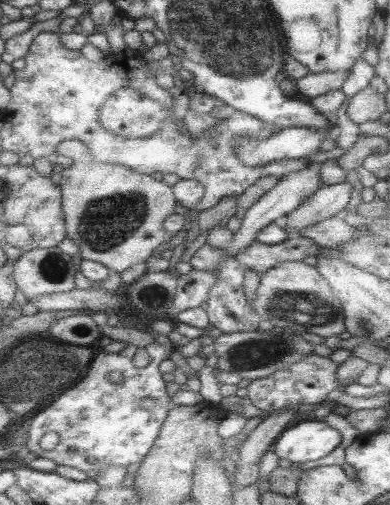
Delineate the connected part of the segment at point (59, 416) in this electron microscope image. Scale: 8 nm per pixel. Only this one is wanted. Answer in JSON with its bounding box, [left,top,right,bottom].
[26,341,172,479]

